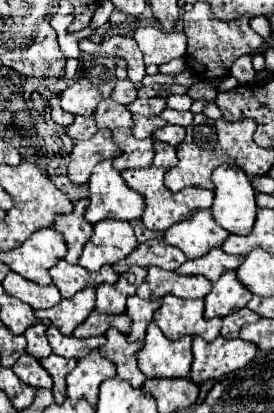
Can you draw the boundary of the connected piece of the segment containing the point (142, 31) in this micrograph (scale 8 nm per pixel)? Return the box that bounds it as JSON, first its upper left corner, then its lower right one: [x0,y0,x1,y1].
[134,26,186,64]

